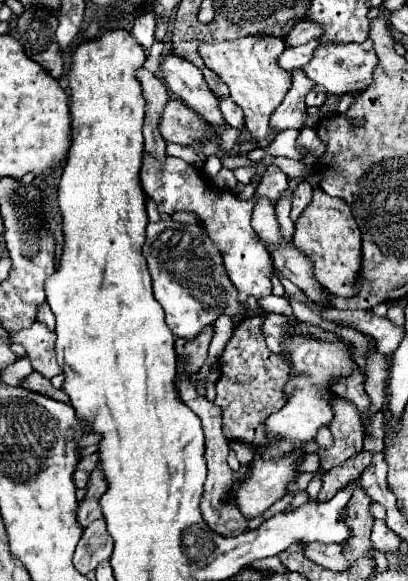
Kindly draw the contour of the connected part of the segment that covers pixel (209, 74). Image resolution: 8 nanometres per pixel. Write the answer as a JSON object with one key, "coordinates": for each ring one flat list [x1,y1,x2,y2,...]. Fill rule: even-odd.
{"coordinates":[[206,69,206,71,202,71,202,75,204,75,208,87,212,89,212,93,214,93,216,97,226,97,226,95,228,95,228,87,218,79,218,75,214,75,214,71]]}

